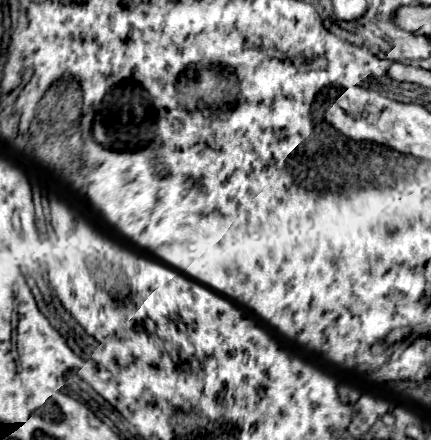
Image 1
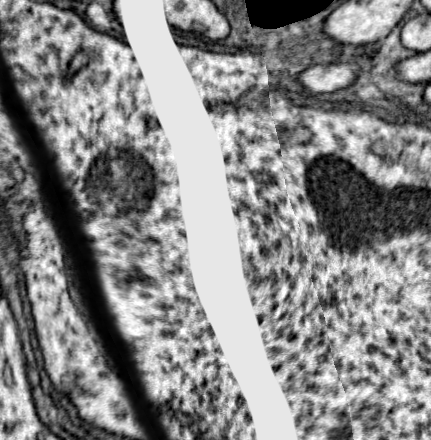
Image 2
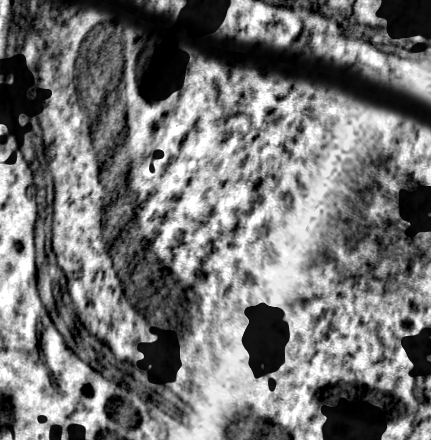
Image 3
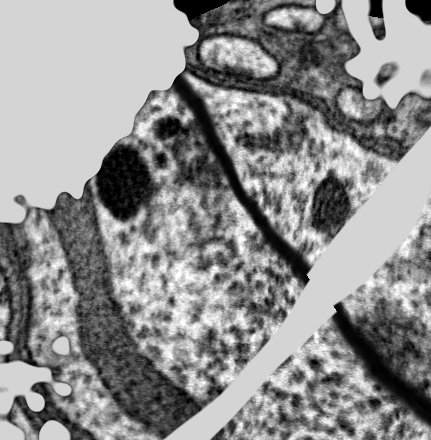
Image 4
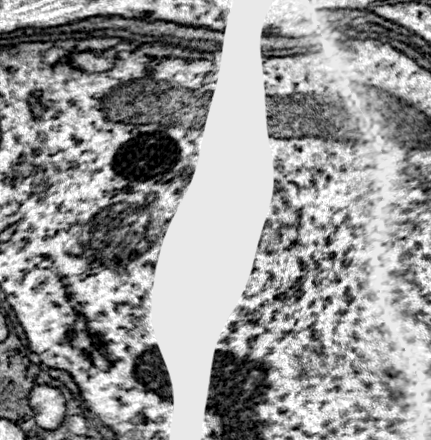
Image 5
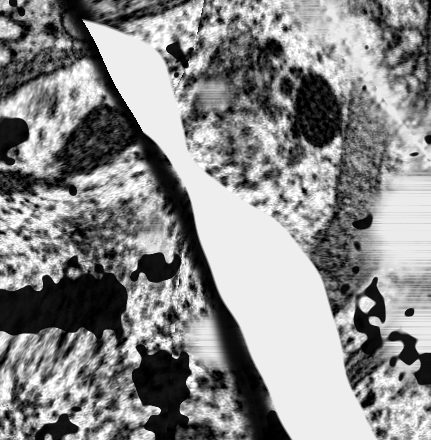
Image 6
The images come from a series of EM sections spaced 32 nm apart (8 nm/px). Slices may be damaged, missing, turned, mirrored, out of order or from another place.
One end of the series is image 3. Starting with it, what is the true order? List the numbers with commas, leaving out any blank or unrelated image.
3, 4, 6, 5, 2, 1

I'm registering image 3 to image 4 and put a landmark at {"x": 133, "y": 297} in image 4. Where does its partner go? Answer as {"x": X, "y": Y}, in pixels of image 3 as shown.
{"x": 153, "y": 184}

